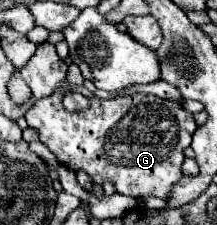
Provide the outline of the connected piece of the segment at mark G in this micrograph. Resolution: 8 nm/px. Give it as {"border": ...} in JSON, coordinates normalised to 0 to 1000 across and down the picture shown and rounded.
{"border":[[[300,364],[300,382],[309,400],[401,418],[419,436],[419,480],[346,507],[300,498],[281,471],[290,418],[263,400],[235,427],[171,444],[115,507],[134,569],[180,587],[180,622],[263,693],[263,720],[336,764],[382,756],[447,827],[475,827],[502,800],[548,862],[604,880],[733,871],[770,889],[797,818],[843,791],[843,667],[880,640],[889,587],[908,578],[899,516],[834,462],[705,418],[465,444],[392,382],[346,391],[318,364]]]}

